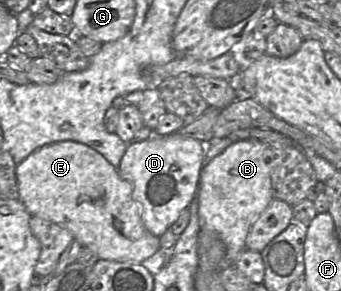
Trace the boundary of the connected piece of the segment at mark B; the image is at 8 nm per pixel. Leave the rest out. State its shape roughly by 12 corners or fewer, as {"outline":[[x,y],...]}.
{"outline":[[234,142],[201,169],[200,228],[224,267],[274,199],[272,147]]}

